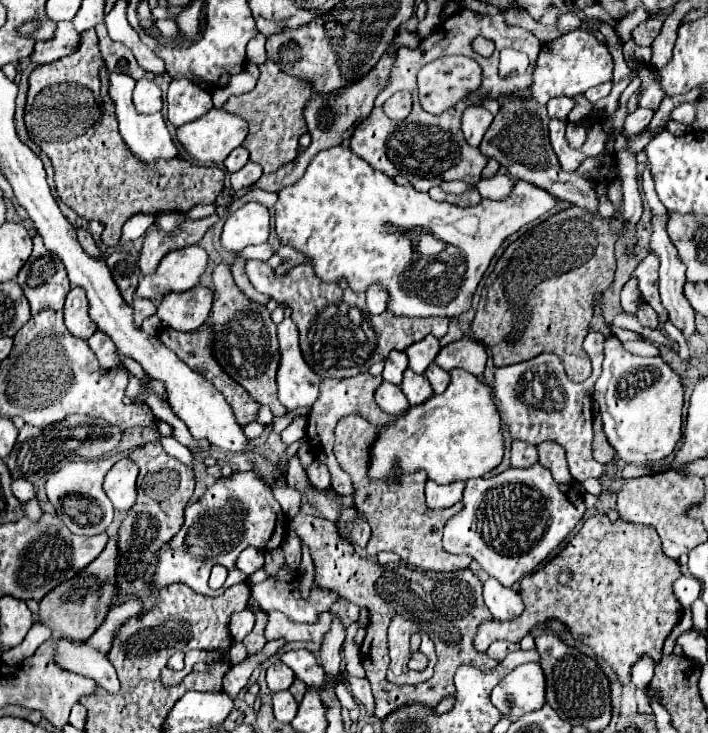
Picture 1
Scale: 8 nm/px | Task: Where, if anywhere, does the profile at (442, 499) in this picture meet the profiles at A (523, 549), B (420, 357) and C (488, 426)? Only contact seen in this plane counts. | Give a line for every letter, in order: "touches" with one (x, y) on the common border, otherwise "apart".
A: touches (462, 491)
B: apart
C: touches (445, 483)

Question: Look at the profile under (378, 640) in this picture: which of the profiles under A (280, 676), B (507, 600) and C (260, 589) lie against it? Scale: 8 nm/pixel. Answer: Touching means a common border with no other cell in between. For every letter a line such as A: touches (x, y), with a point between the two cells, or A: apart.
A: apart
B: touches (484, 602)
C: touches (331, 590)

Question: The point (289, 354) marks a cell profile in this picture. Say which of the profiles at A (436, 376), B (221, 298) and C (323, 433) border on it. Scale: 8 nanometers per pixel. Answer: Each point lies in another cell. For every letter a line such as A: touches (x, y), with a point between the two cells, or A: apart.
A: apart
B: touches (276, 371)
C: touches (318, 394)

